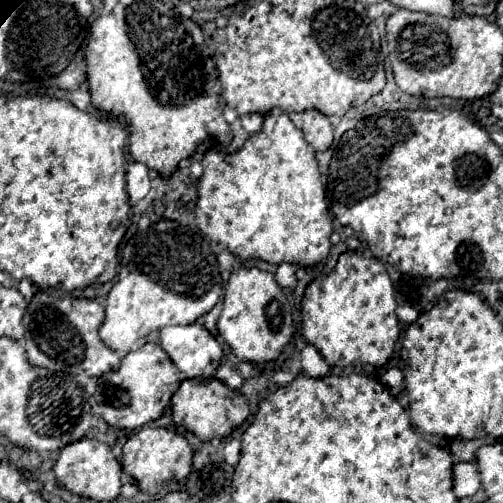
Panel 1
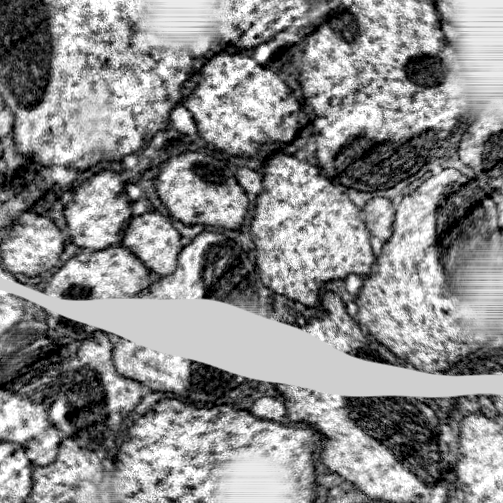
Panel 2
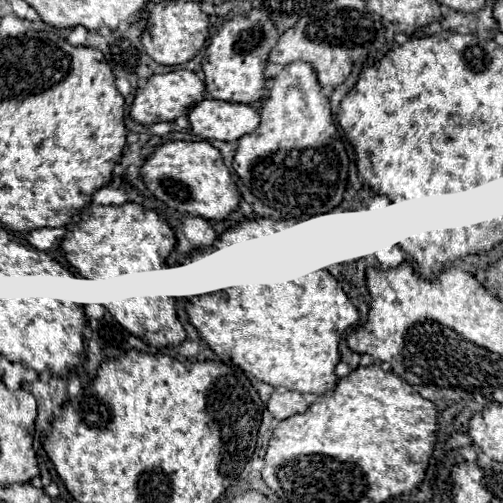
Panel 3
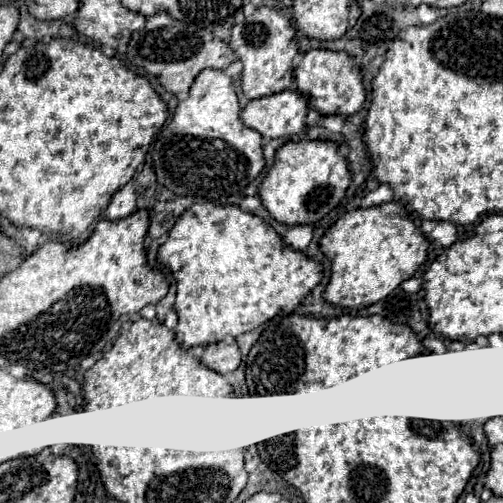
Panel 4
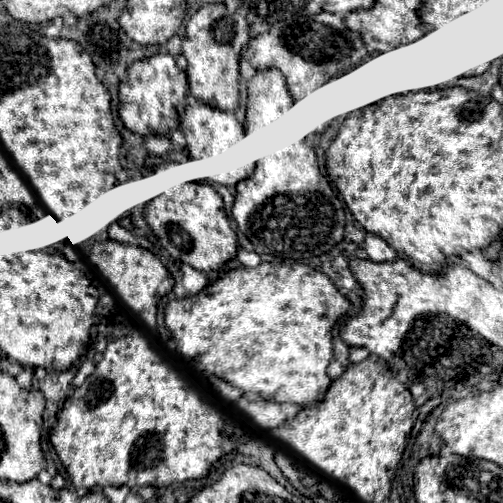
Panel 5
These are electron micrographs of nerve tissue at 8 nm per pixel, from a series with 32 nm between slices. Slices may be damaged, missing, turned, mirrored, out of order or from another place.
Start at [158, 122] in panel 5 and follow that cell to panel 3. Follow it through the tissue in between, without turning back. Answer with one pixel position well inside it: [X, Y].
[169, 94]

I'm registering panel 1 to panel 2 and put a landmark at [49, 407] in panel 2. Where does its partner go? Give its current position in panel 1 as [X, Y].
[36, 368]

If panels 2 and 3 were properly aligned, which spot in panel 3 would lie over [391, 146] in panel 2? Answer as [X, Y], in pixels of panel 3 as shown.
[227, 431]

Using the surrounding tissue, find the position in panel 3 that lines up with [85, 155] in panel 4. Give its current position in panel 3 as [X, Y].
[418, 146]

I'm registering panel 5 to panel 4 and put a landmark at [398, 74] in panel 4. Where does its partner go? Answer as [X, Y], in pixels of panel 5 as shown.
[84, 89]

